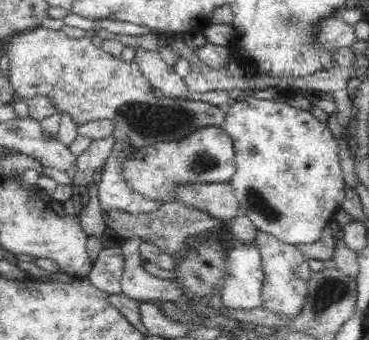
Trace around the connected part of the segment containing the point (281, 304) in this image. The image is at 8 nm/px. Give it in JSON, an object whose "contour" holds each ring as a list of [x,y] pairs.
{"contour":[[[254,227],[256,248],[261,255],[261,264],[265,278],[261,285],[263,308],[270,313],[284,316],[296,315],[306,301],[306,289],[313,271],[308,267],[306,258],[293,245],[279,242],[276,237]]]}

